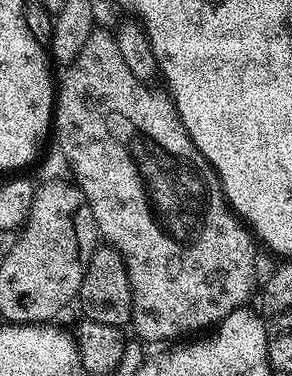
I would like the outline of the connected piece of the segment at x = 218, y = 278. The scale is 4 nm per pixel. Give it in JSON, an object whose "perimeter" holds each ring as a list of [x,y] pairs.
{"perimeter":[[[96,28],[93,33],[85,40],[85,46],[81,48],[81,52],[69,63],[66,67],[67,70],[63,74],[63,79],[58,79],[57,93],[55,95],[55,108],[53,111],[53,134],[59,137],[59,146],[63,149],[63,154],[67,157],[67,162],[71,165],[70,177],[73,179],[76,186],[79,187],[79,191],[85,196],[85,200],[89,200],[89,208],[93,212],[93,220],[95,221],[95,229],[98,237],[103,238],[108,247],[114,250],[122,258],[124,268],[128,274],[128,284],[131,286],[132,294],[132,309],[130,310],[130,325],[135,326],[135,330],[144,338],[147,342],[167,342],[170,338],[179,338],[182,334],[195,334],[198,330],[206,331],[208,328],[214,327],[216,324],[223,321],[225,316],[229,316],[229,312],[246,307],[247,302],[252,301],[253,295],[257,290],[257,282],[255,286],[255,246],[257,247],[256,239],[253,237],[252,231],[248,229],[242,218],[231,209],[231,205],[227,202],[227,197],[223,194],[223,189],[219,183],[219,174],[209,164],[209,160],[205,160],[205,156],[201,156],[201,152],[197,148],[197,144],[193,144],[193,140],[189,136],[189,132],[183,127],[183,122],[179,119],[179,113],[175,111],[175,104],[171,101],[171,95],[167,93],[166,89],[156,88],[154,91],[143,90],[143,87],[136,87],[134,79],[129,75],[129,68],[122,62],[121,54],[118,51],[117,44],[115,43],[115,35],[110,29],[103,30],[103,28]]]}

